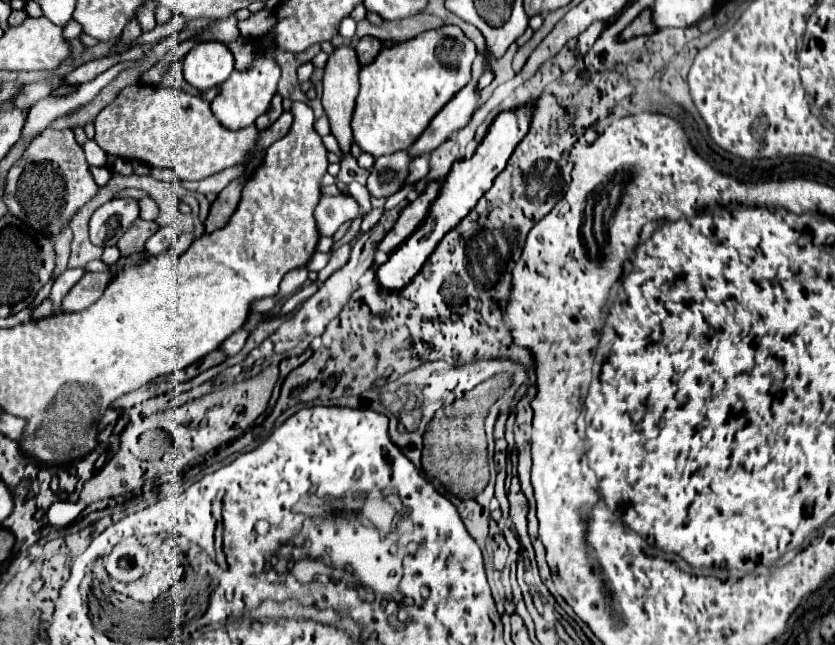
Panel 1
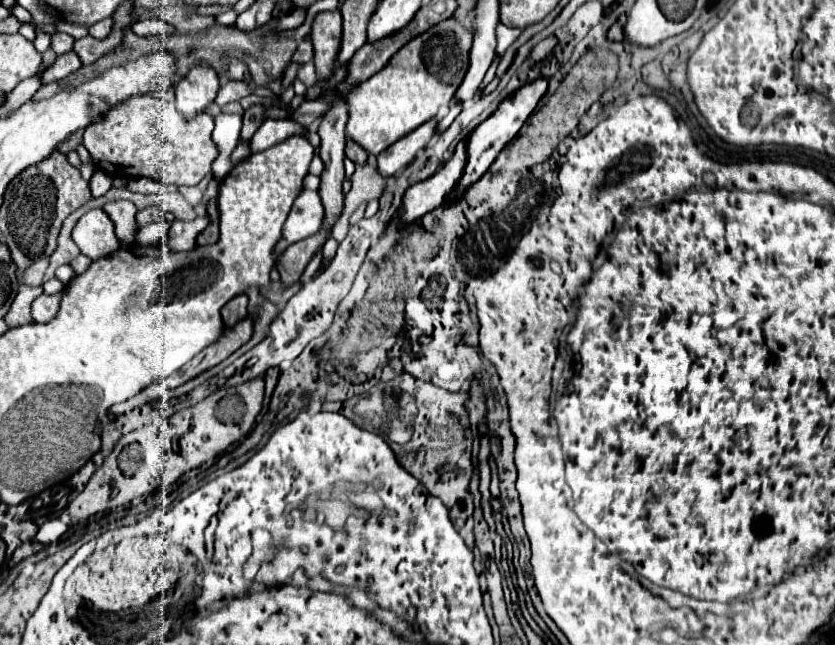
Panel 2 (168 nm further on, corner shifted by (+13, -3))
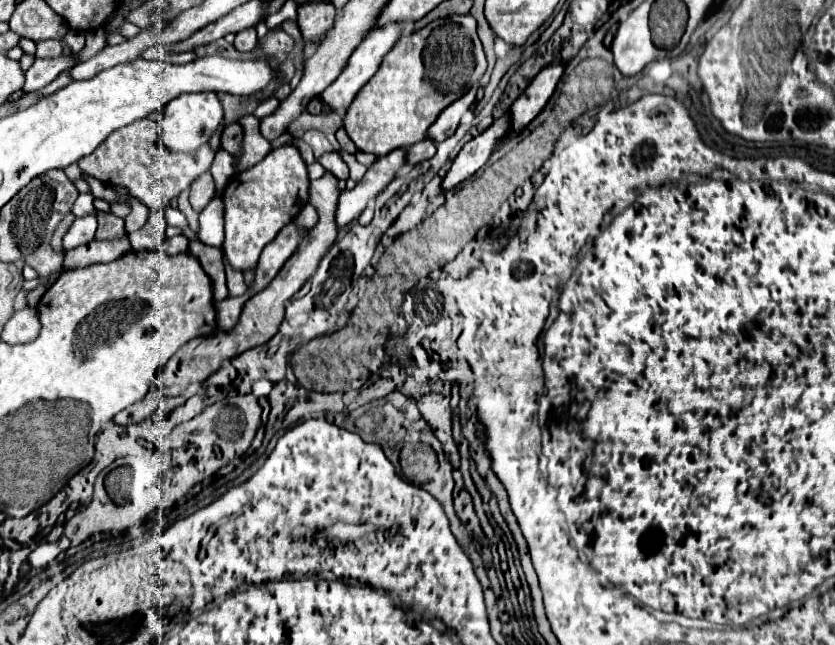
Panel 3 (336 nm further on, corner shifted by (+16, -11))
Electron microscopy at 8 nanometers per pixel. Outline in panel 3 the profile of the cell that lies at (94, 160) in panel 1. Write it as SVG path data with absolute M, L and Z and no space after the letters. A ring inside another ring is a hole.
M91 192L80 194L73 205L72 213L76 217L94 213L96 209L93 205L93 200L94 197Z

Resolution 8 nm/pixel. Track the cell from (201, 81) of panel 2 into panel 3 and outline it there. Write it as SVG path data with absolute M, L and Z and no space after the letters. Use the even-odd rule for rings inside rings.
M184 93L184 97L172 99L172 103L164 109L164 121L160 125L160 143L170 153L194 153L224 123L224 111L216 97L216 93Z

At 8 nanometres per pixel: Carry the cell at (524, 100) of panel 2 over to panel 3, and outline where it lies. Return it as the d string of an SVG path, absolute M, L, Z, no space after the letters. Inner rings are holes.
M550 63L534 77L534 81L528 85L528 89L514 101L510 111L512 111L512 121L516 121L516 129L512 131L512 135L520 133L546 107L562 73L564 73L562 63L560 65Z

